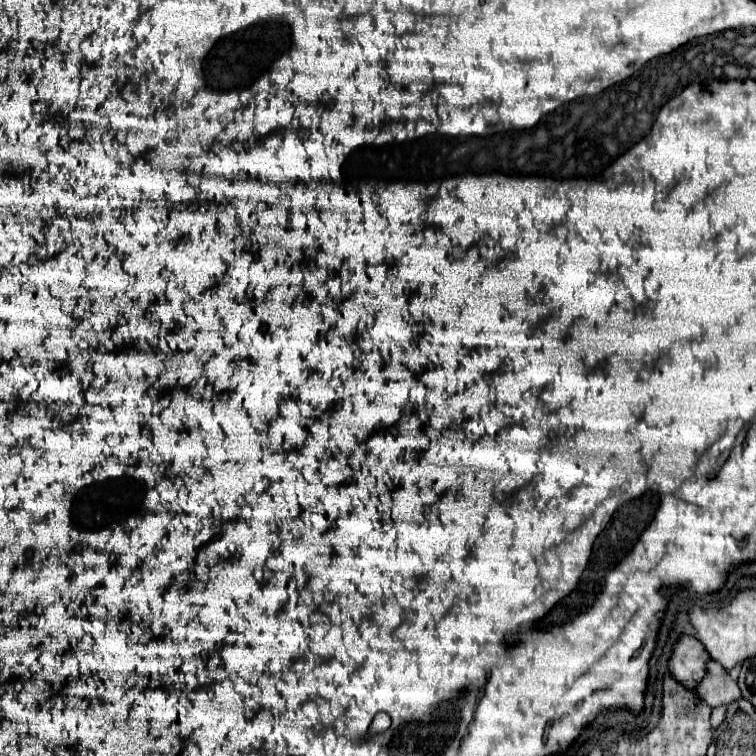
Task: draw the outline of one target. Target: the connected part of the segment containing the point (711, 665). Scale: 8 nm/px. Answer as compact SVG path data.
M712 658L707 661L708 672L700 686L696 686L696 694L710 704L712 708L718 704L728 704L732 700L740 698L740 686L738 680L734 680L720 663Z

